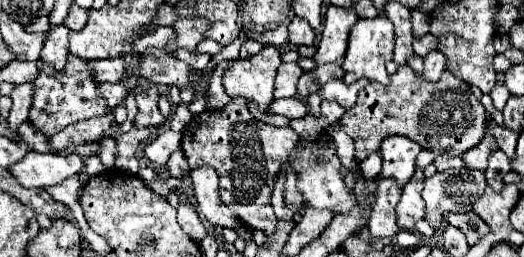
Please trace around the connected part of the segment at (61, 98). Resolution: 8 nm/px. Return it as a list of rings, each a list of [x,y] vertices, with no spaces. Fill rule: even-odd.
[[[68,53],[68,61],[62,71],[54,69],[54,65],[50,65],[42,59],[38,63],[40,63],[40,73],[32,83],[34,99],[32,99],[32,107],[30,107],[30,123],[46,137],[52,137],[54,133],[62,131],[70,123],[90,119],[90,117],[104,117],[106,113],[112,111],[112,109],[108,109],[106,101],[98,93],[100,83],[96,81],[96,75],[86,59],[80,59],[80,57],[74,57],[72,53]]]

